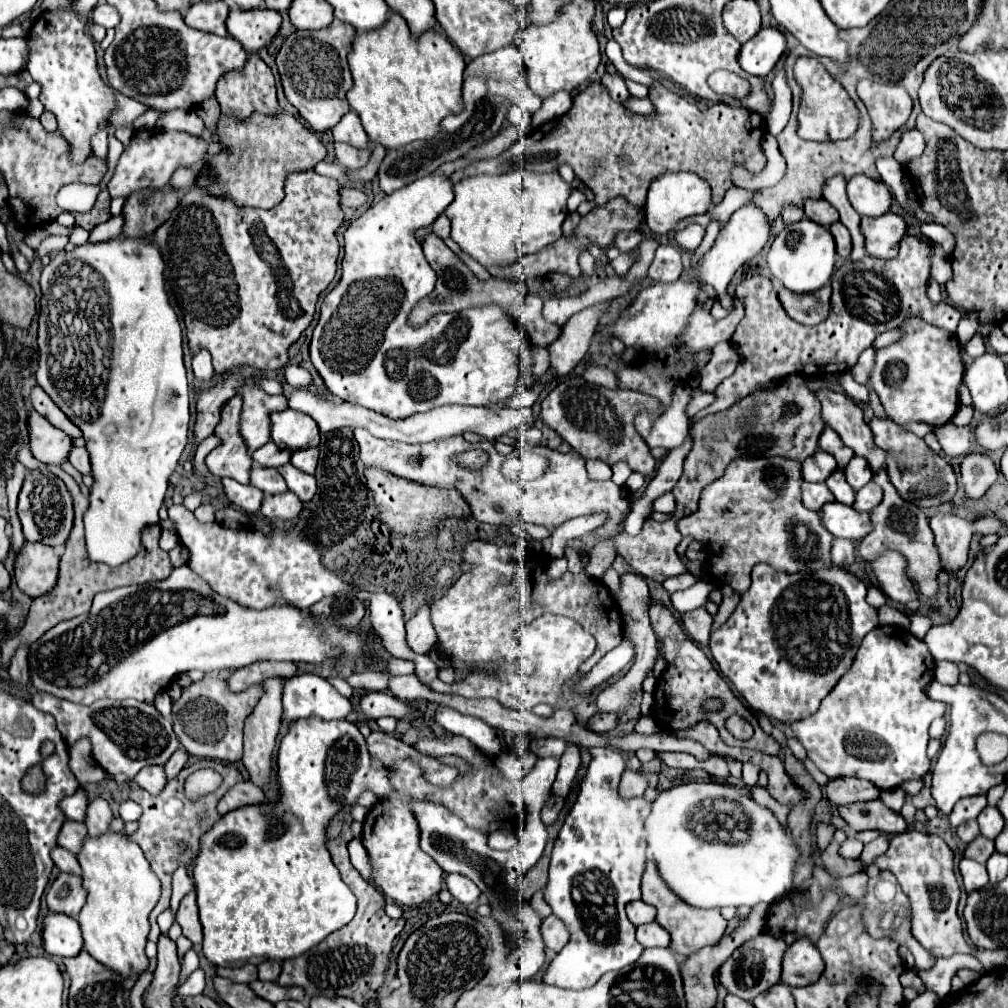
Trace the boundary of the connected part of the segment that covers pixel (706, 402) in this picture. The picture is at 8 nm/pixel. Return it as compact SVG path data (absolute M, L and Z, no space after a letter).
M696 392L694 394L694 398L692 398L692 402L688 404L688 416L694 416L694 414L698 414L700 410L704 410L706 406L710 406L712 402L716 400L716 394L706 394L706 392Z

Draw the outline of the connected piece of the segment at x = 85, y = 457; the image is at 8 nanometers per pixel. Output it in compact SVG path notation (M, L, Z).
M72 448L70 452L70 462L72 466L82 472L82 474L90 474L92 472L92 466L90 466L90 454L86 448Z

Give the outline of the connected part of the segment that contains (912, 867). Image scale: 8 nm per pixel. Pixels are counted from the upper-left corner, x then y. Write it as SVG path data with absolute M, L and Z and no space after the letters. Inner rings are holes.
M906 830L902 834L892 836L890 848L874 860L874 864L880 870L888 870L896 876L898 884L902 886L902 892L910 898L910 904L912 904L912 910L910 910L910 914L912 914L912 934L930 954L934 954L934 958L948 958L956 952L968 952L966 948L970 948L966 944L964 936L962 936L962 924L960 924L960 918L958 918L958 912L956 912L960 888L958 888L958 882L956 882L956 876L954 876L954 862L952 860L954 860L954 854L940 836L924 834L924 832L918 832L918 830Z

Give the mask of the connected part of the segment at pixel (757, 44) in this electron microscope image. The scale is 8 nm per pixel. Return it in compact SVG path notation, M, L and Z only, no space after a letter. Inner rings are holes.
M762 28L740 50L740 66L754 76L764 78L786 50L786 38L776 28Z

